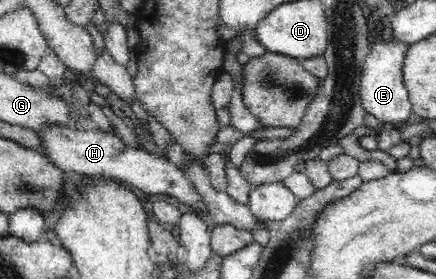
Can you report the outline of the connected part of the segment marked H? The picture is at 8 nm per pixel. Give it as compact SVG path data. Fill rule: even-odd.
M43 124L37 132L41 139L41 153L47 161L53 163L64 172L78 172L86 176L104 176L119 183L131 184L149 196L171 196L181 204L189 206L196 212L207 214L207 203L201 194L193 187L193 183L181 172L181 168L171 164L166 157L151 154L143 146L128 146L120 137L106 133L98 128L59 126L58 124Z

